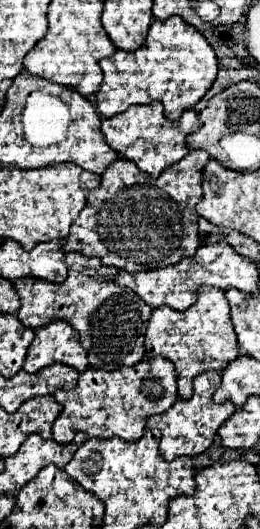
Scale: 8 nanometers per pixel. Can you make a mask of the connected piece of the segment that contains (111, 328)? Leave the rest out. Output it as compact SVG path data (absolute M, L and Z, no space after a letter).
M68 254L66 256L68 264L68 280L62 284L52 284L52 282L40 282L38 278L20 278L16 282L16 292L20 294L20 310L18 310L18 320L28 326L28 328L42 328L54 320L64 320L68 322L78 334L80 342L88 352L88 362L90 368L96 370L118 370L120 366L134 366L136 362L144 360L144 336L148 328L148 320L152 316L152 308L132 290L122 288L114 282L114 274L118 274L116 268L102 266L96 257L84 258L82 254Z

